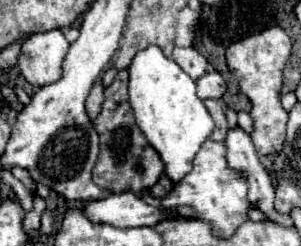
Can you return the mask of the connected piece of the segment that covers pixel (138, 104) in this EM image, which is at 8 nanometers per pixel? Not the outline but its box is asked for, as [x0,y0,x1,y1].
[128,46,214,184]

